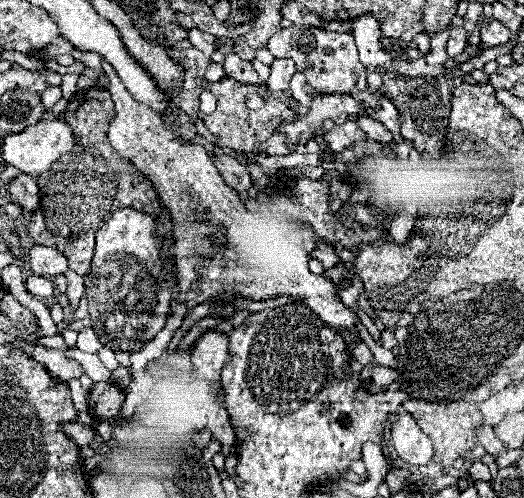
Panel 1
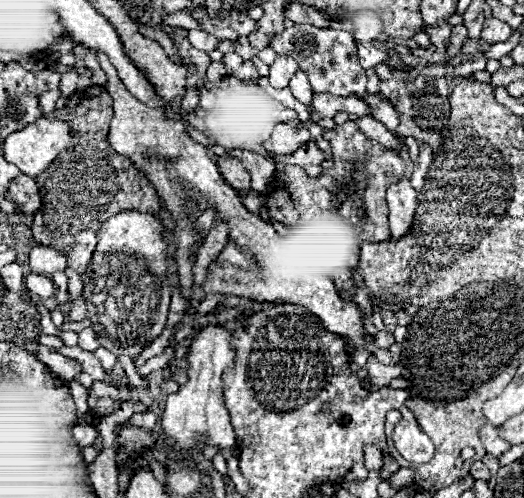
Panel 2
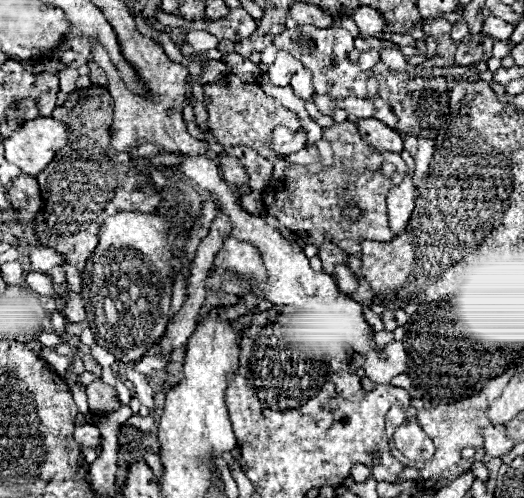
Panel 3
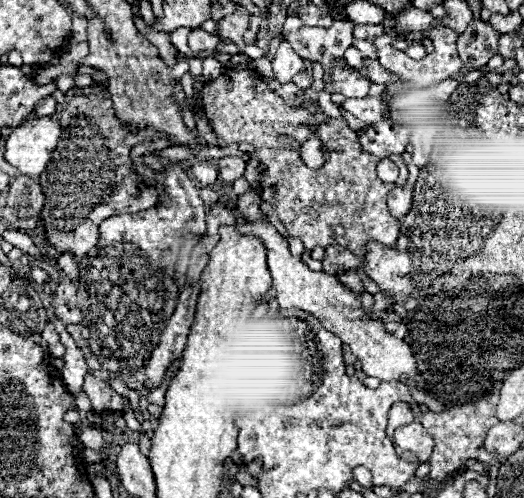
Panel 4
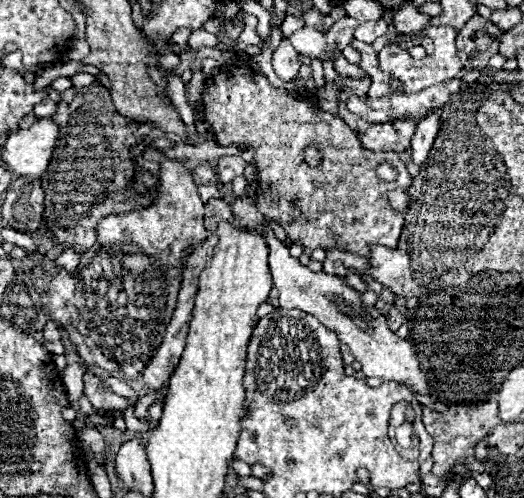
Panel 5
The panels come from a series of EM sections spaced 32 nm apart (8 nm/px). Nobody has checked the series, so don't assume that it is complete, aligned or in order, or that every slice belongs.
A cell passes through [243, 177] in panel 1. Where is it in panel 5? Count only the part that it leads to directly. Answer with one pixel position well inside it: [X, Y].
[229, 168]

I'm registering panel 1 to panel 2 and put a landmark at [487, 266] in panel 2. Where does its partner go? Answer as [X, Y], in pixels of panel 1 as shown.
[487, 266]

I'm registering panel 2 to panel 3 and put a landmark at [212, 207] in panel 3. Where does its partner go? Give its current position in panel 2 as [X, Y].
[212, 207]

